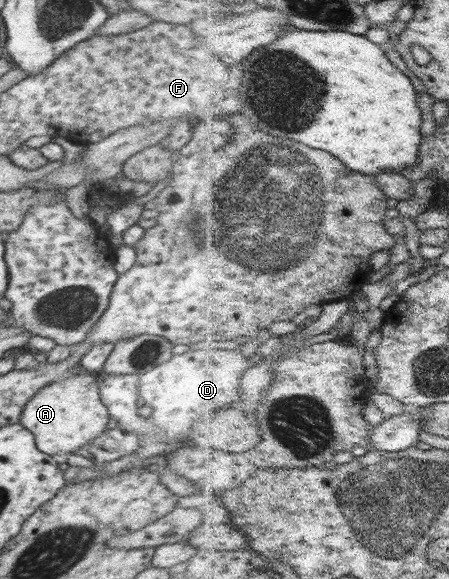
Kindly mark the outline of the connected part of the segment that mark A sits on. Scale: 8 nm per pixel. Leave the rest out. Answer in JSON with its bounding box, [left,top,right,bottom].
[19,370,110,456]

